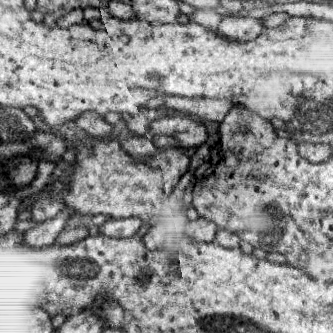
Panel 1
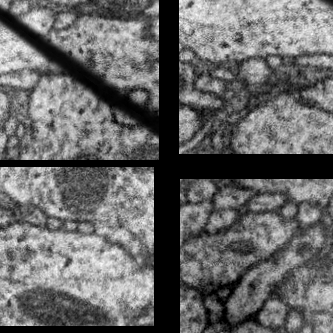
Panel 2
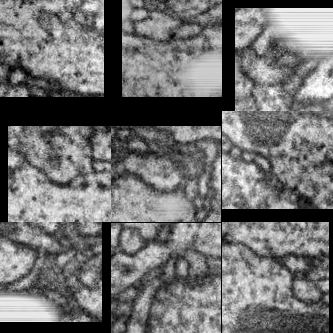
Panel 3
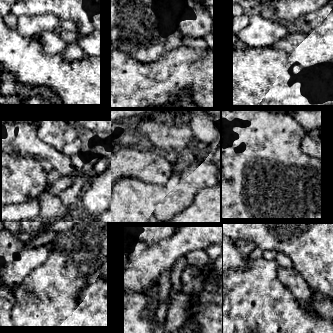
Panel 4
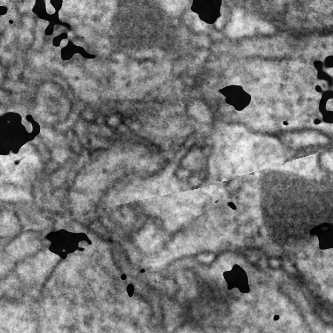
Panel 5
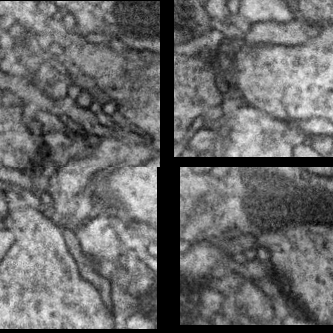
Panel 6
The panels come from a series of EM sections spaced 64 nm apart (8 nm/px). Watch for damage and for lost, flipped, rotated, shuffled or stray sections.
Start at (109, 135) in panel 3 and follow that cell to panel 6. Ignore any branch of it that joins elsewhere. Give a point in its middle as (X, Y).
(217, 9)

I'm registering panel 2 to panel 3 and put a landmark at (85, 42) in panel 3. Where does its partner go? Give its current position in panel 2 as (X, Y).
(254, 7)

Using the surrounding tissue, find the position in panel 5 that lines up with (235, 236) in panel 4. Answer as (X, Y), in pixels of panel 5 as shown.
(241, 245)

